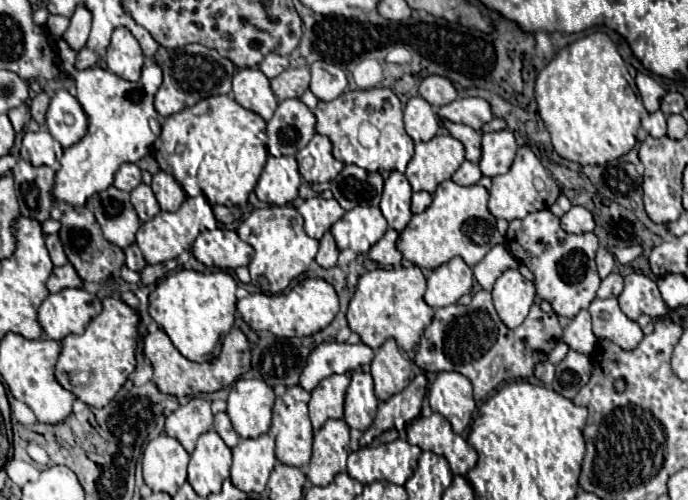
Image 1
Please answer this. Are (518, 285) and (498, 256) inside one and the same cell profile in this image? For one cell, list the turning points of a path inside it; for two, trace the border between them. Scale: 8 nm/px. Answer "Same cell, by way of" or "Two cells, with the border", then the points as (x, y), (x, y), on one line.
Two cells, with the border (491, 292), (493, 290), (493, 287), (495, 286), (495, 283), (497, 282), (497, 279), (505, 271), (507, 271), (507, 269), (517, 268)

